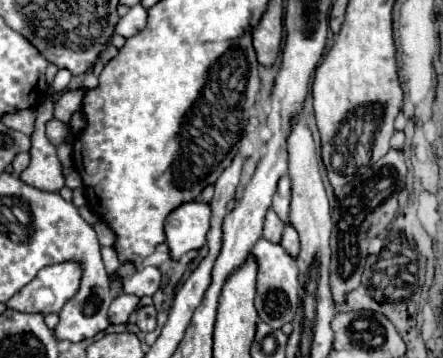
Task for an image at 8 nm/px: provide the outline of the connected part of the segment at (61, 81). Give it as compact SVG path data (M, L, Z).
M61 68L61 70L57 72L55 80L53 80L53 88L55 88L55 92L63 92L63 90L67 88L69 80L71 80L71 72L65 70L65 68Z

